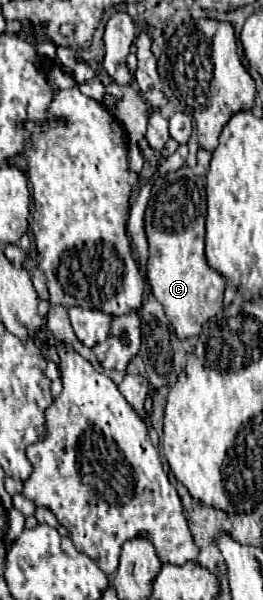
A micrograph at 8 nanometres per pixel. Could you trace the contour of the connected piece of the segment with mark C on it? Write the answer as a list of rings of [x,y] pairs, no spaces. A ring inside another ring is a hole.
[[[180,167],[174,173],[154,177],[152,195],[144,217],[148,239],[146,277],[152,287],[152,295],[164,307],[164,313],[174,325],[174,331],[180,339],[200,335],[204,323],[222,309],[226,279],[206,263],[204,219],[204,191],[198,189],[196,175],[190,167]]]

